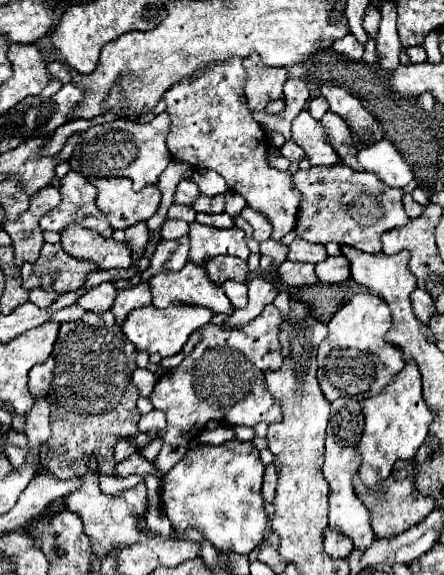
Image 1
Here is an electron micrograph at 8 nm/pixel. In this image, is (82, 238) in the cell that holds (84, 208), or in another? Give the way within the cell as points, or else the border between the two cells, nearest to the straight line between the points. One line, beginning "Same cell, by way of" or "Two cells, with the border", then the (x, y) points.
Two cells, with the border (61, 233), (65, 229), (70, 228), (70, 226), (76, 225), (96, 231), (103, 239), (112, 238)

